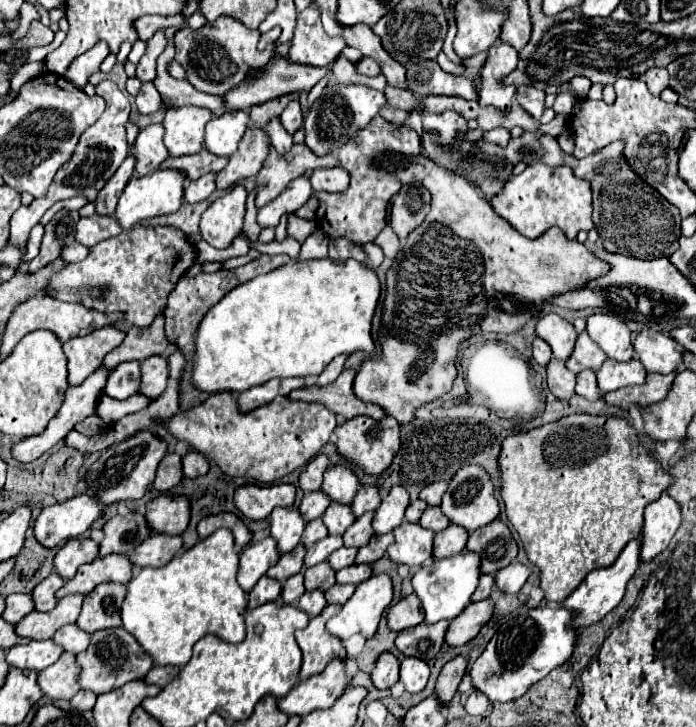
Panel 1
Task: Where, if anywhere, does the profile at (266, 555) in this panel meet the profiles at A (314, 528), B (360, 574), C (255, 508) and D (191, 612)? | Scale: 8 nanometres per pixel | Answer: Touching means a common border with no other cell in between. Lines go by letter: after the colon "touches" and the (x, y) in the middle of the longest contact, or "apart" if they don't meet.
A: apart
B: apart
C: apart
D: touches (237, 573)

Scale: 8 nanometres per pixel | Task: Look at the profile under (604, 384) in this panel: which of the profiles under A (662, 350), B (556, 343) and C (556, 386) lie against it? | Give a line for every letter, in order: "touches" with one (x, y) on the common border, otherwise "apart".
A: touches (641, 363)
B: apart
C: apart

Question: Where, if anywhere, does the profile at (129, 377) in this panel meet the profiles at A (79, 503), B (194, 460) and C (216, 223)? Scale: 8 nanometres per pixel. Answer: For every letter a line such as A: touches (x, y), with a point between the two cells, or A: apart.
A: apart
B: apart
C: apart

